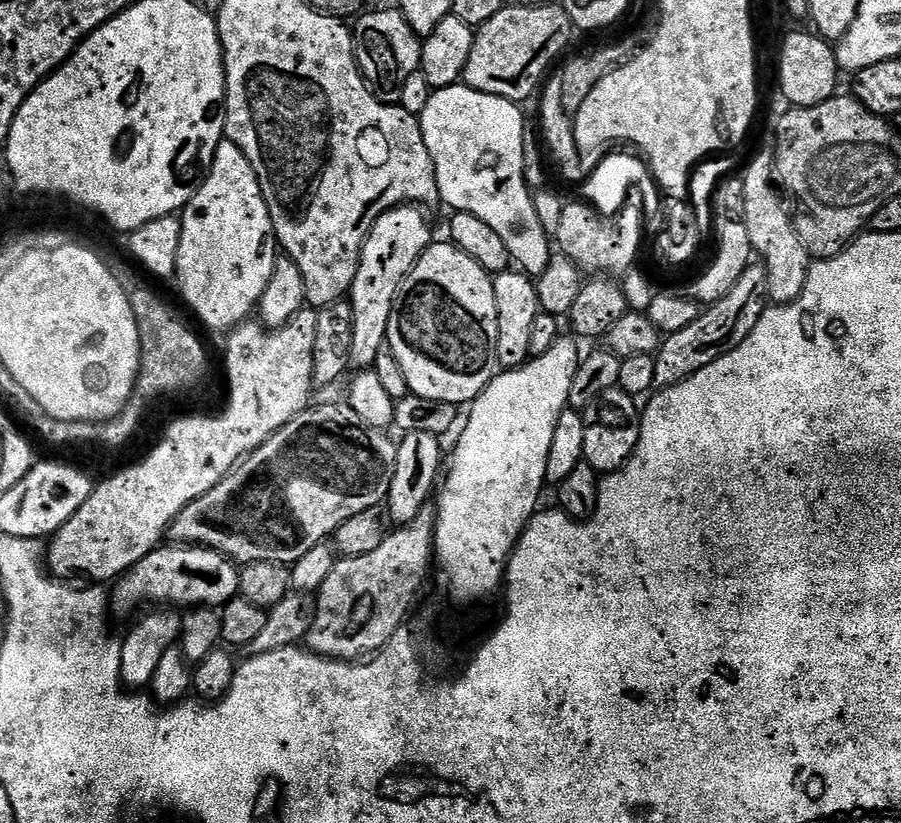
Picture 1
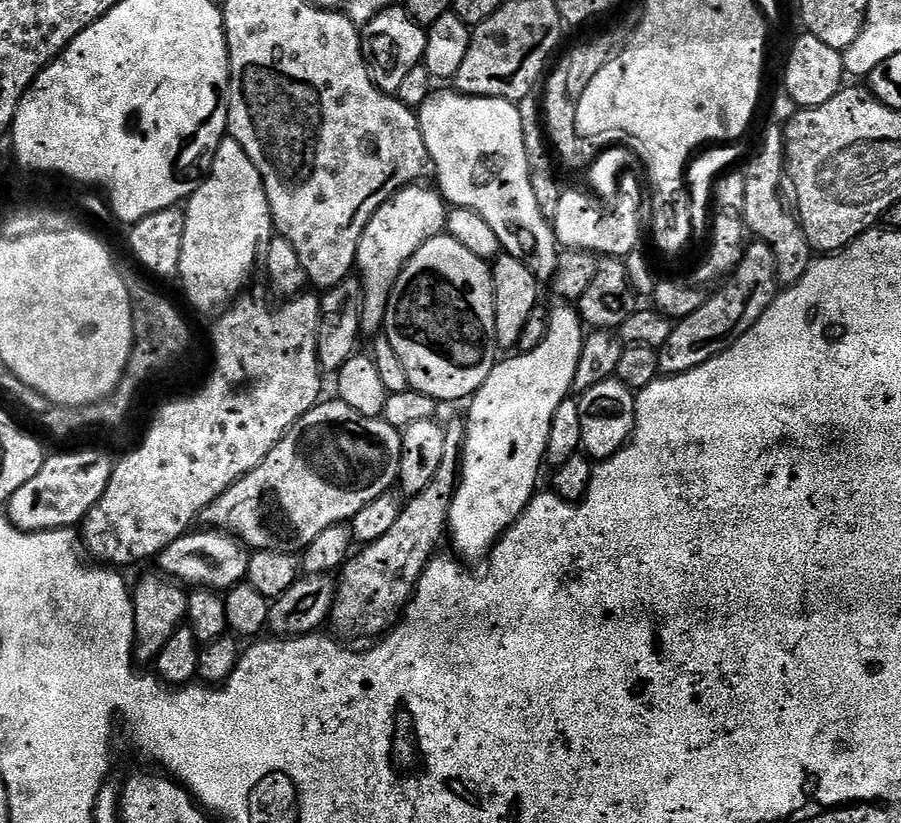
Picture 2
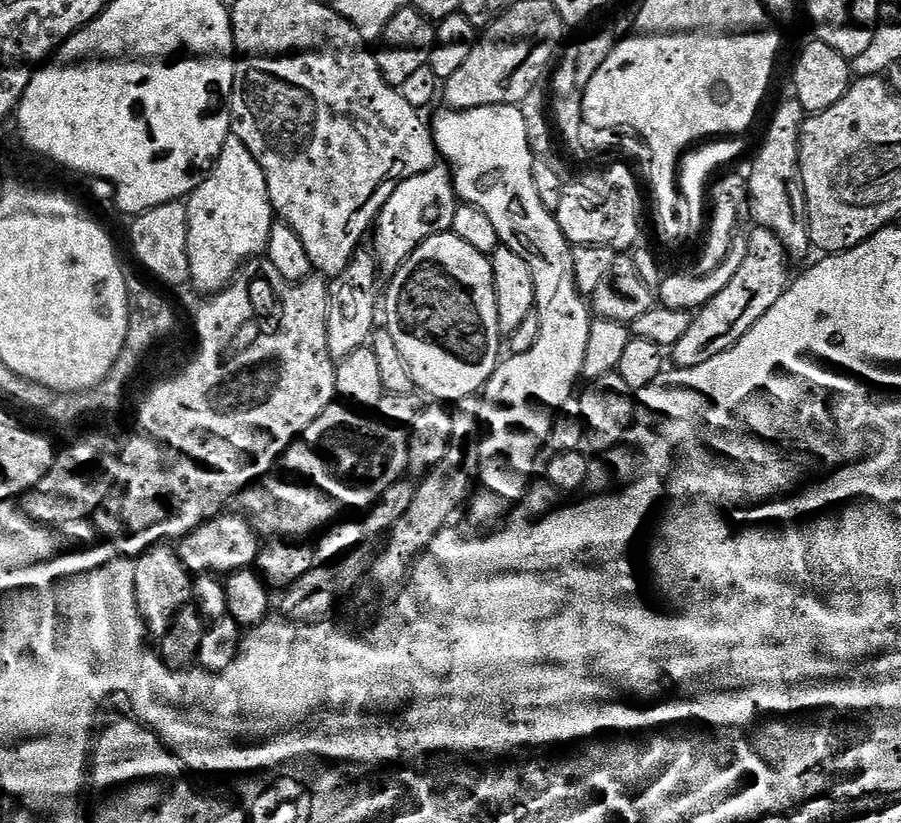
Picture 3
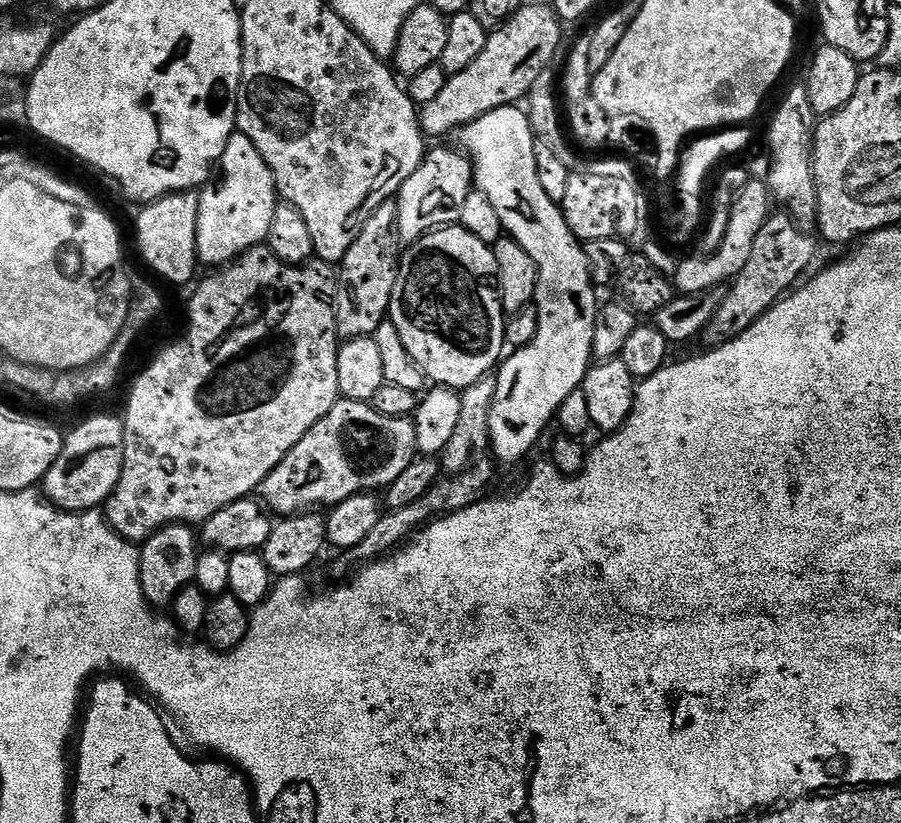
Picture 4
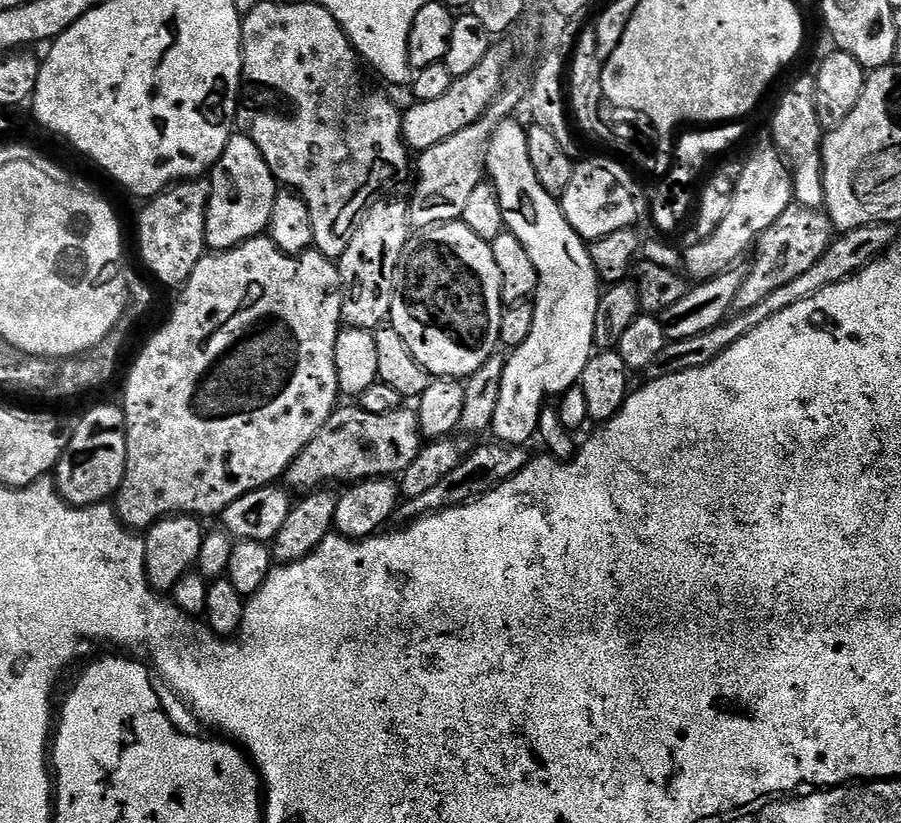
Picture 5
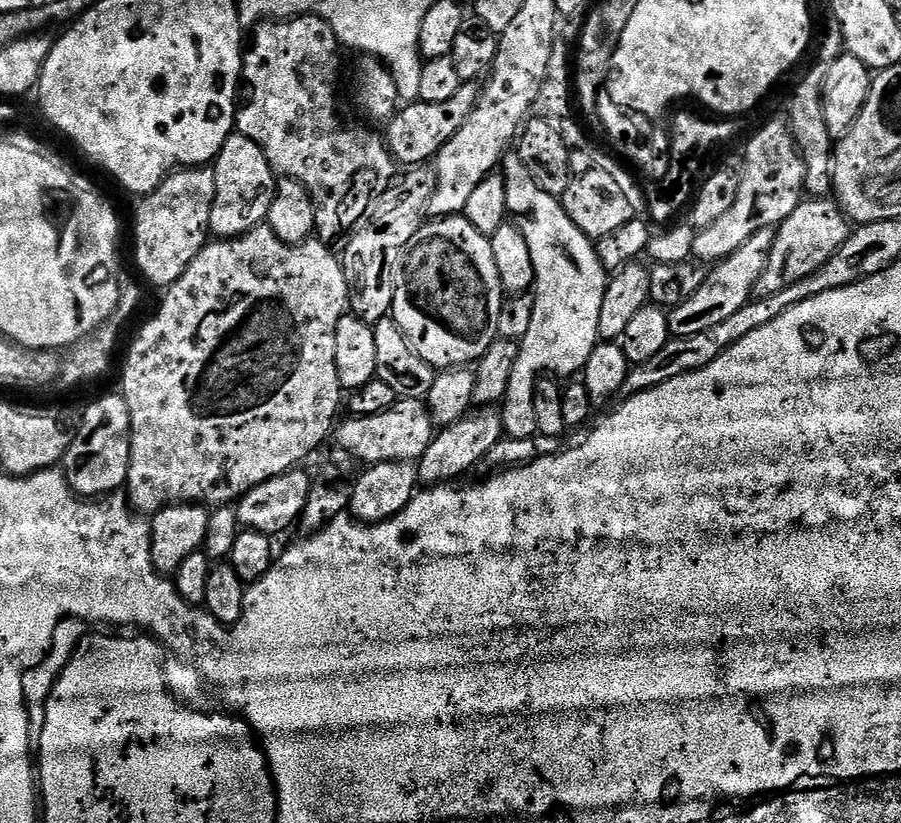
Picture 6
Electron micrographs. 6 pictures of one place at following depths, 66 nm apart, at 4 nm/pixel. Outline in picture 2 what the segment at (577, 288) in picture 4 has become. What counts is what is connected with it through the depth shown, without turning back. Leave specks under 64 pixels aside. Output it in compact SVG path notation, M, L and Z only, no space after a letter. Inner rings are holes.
M436 90L419 108L418 115L428 159L434 172L436 168L440 195L452 208L469 208L482 214L498 234L500 247L507 255L530 266L541 281L551 281L561 249L550 221L538 210L534 199L519 107L511 100ZM572 306L551 309L548 312L548 336L534 350L512 354L509 360L501 359L496 368L482 382L482 386L471 397L468 408L468 433L464 436L464 469L458 472L456 495L447 531L456 547L455 555L468 560L483 561L496 547L500 538L515 524L532 497L537 495L536 483L540 480L540 467L545 467L548 455L550 426L554 414L562 402L569 399L574 382L574 370L578 370L578 358L586 335L586 325L579 311Z

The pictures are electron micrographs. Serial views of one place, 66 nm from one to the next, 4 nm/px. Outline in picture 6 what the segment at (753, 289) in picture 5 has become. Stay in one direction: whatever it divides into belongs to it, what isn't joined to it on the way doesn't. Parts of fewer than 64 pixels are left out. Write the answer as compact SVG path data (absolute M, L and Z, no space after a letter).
M804 198L800 205L776 228L776 241L770 250L768 267L774 273L781 272L787 283L793 284L818 269L824 268L830 258L846 242L850 221L844 209L832 198Z

